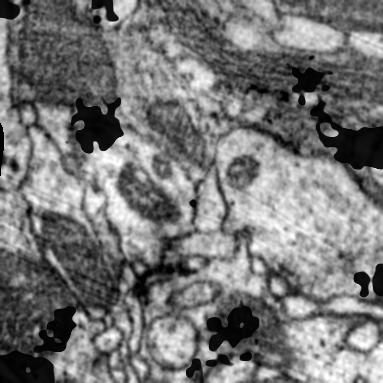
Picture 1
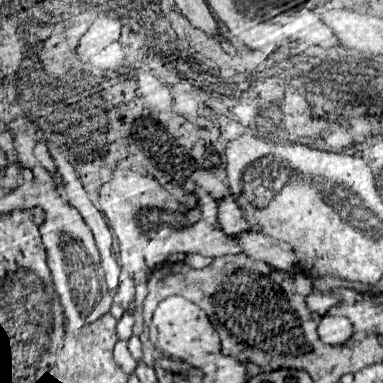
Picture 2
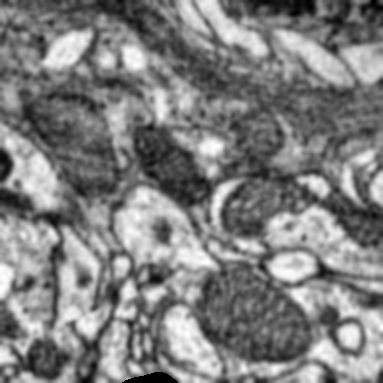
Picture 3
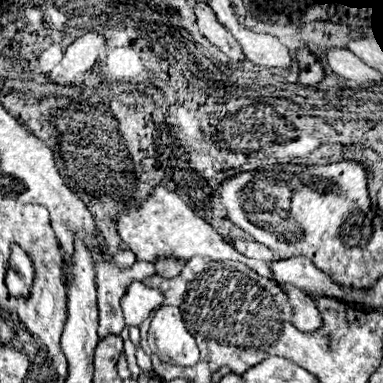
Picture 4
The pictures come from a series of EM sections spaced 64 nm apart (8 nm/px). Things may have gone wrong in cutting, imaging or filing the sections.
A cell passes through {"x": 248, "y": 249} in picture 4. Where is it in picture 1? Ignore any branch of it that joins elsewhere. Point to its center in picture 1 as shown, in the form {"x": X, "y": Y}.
{"x": 211, "y": 211}

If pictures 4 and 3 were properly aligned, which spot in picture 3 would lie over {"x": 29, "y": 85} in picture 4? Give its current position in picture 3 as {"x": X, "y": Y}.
{"x": 12, "y": 88}

